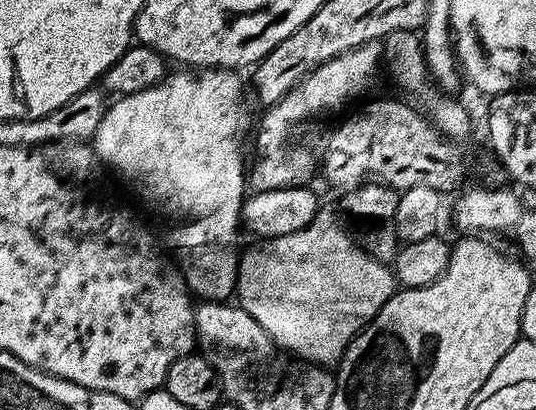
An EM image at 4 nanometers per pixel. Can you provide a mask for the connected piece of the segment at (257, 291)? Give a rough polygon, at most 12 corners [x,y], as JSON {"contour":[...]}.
{"contour":[[322,220],[244,251],[235,294],[336,363],[395,275]]}

